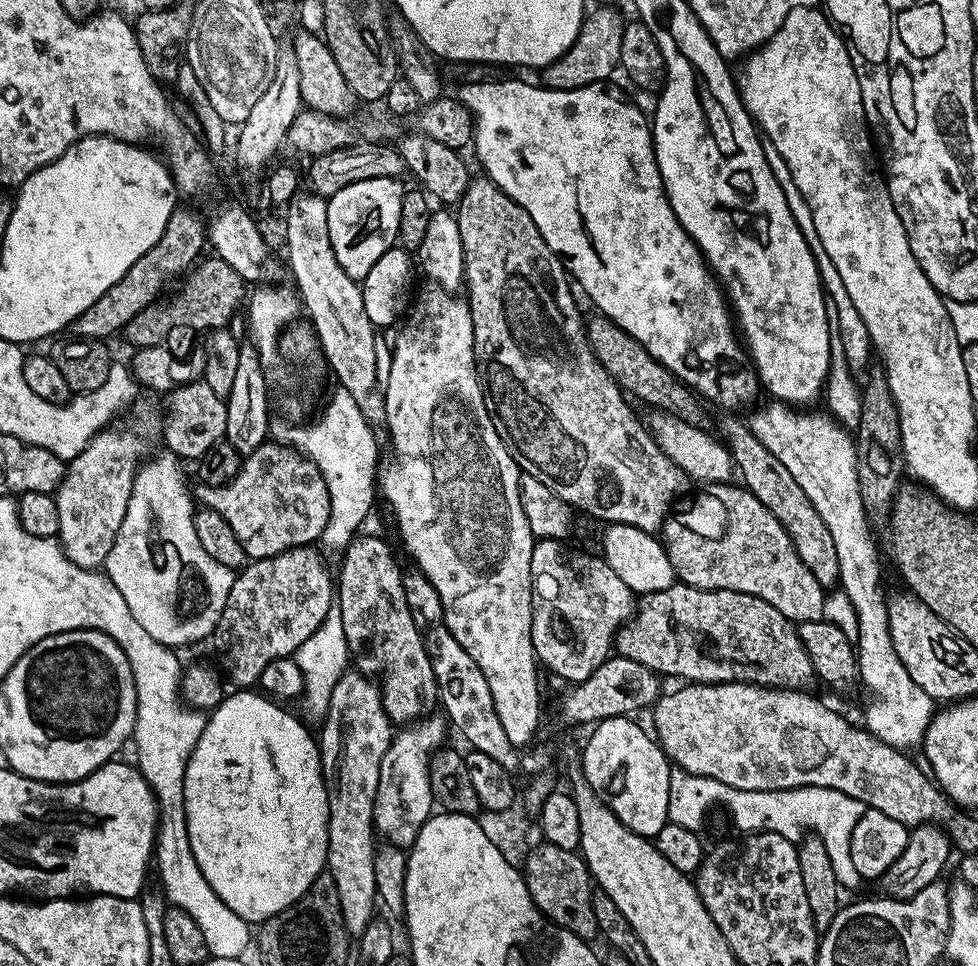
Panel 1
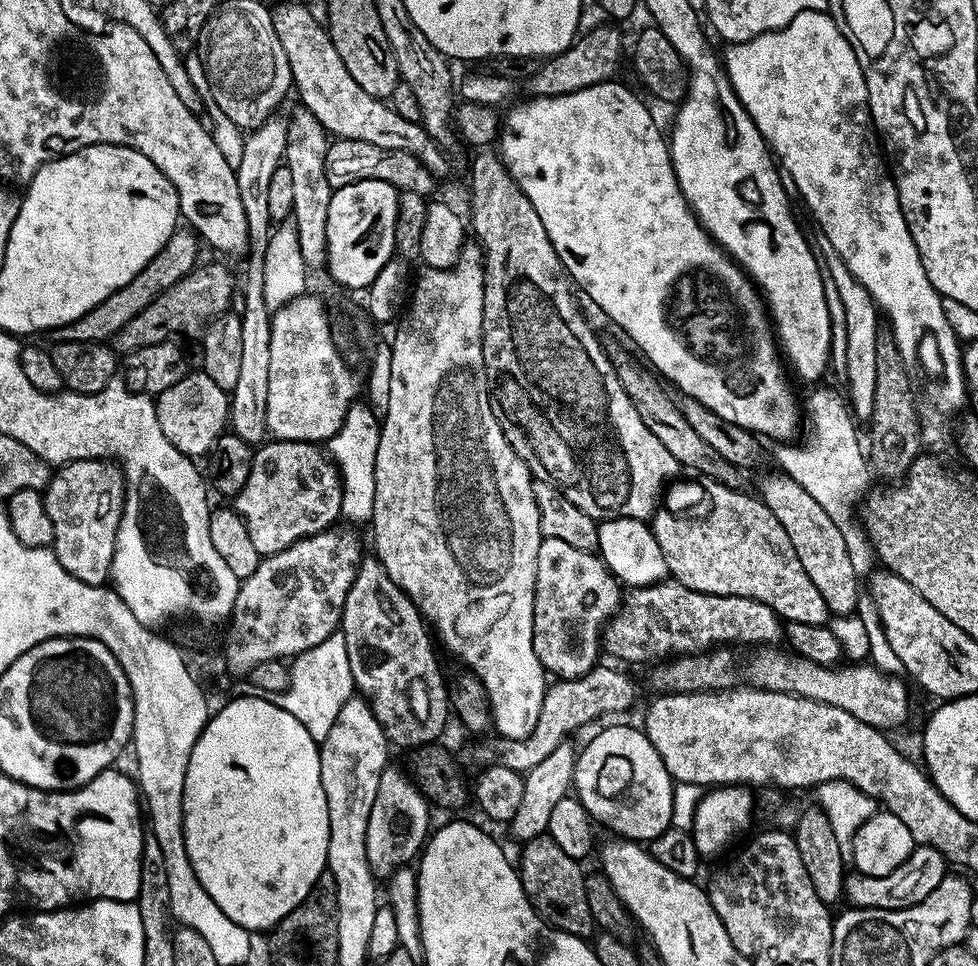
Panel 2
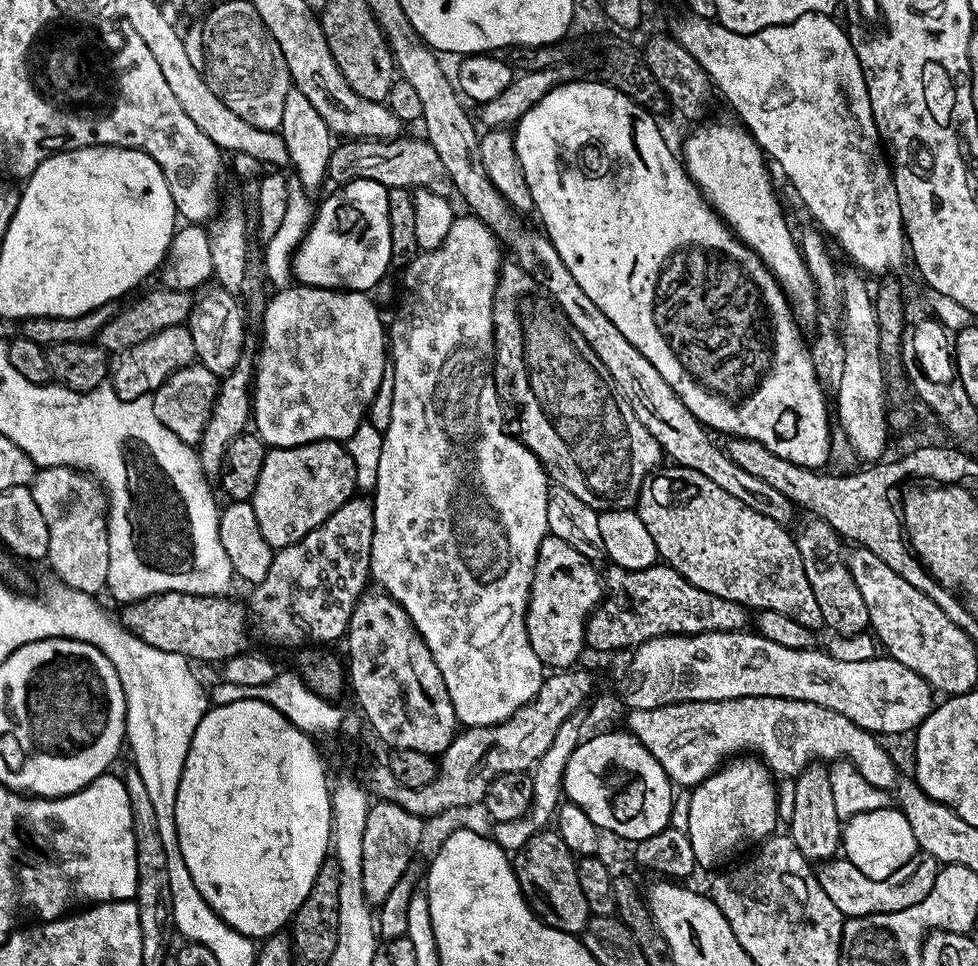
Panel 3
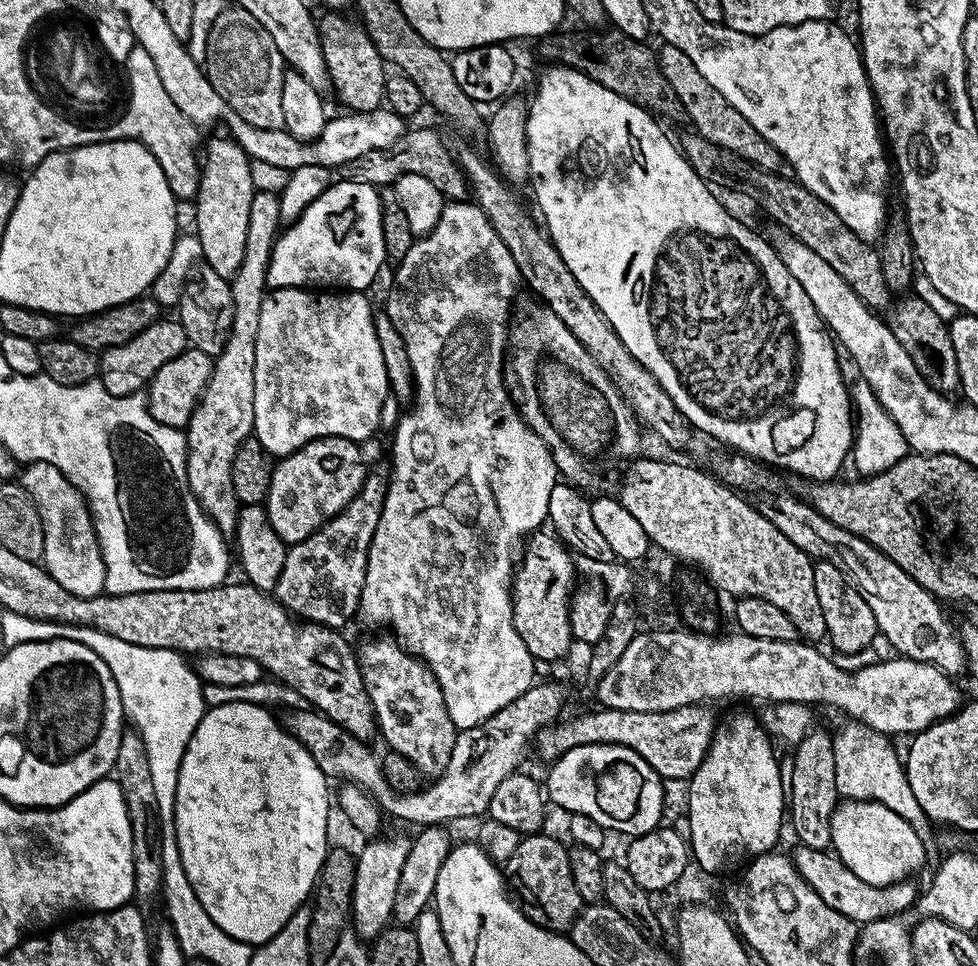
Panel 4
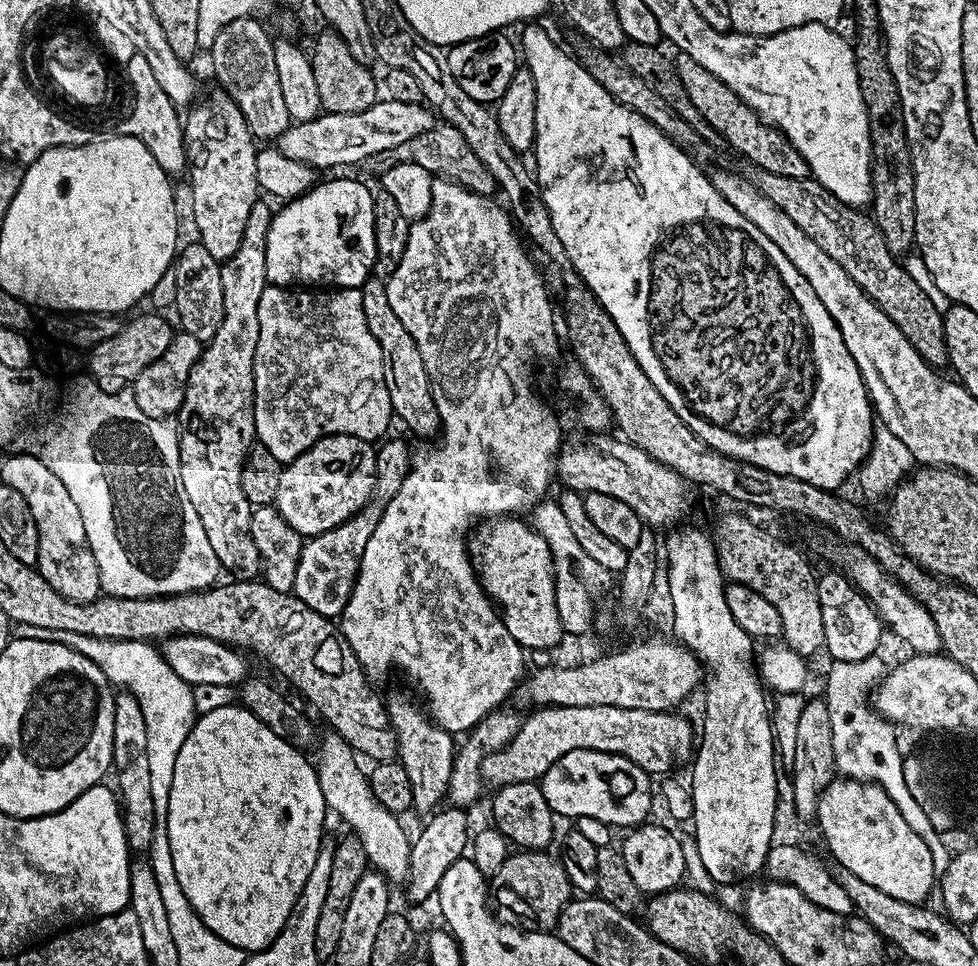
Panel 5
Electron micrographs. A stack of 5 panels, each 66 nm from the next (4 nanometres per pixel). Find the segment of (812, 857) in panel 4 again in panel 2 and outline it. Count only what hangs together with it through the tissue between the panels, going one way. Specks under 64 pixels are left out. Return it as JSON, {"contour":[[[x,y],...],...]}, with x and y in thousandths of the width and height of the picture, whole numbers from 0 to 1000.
{"contour":[[[949,874],[934,877],[931,884],[910,905],[905,907],[881,907],[867,905],[863,909],[862,931],[872,940],[897,940],[898,942],[918,942],[929,940],[955,925],[959,913],[967,906],[965,885]]]}

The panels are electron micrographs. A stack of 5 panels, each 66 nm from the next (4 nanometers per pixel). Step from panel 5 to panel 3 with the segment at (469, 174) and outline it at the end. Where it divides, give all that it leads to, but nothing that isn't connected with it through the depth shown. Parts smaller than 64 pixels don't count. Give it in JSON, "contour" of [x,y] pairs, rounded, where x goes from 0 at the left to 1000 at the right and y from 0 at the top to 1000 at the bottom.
{"contour":[[[360,143],[349,151],[340,152],[339,163],[335,169],[336,187],[340,186],[340,192],[351,193],[360,186],[381,186],[398,195],[416,195],[424,197],[426,195],[435,195],[449,203],[461,204],[464,196],[458,186],[456,180],[456,172],[452,172],[452,164],[448,164],[448,155],[444,155],[444,151],[439,149],[437,144],[429,145],[413,145],[414,143],[406,143],[403,145],[381,145],[379,143]]]}

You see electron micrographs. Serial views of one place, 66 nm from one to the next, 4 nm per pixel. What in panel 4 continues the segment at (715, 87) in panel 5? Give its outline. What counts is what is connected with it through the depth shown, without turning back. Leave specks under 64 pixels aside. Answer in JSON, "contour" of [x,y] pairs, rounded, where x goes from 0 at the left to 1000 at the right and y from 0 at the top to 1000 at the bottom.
{"contour":[[[679,46],[676,51],[673,57],[677,77],[681,77],[681,83],[689,93],[690,107],[699,111],[709,130],[725,145],[726,150],[748,156],[785,178],[797,179],[804,170],[798,157],[783,143],[779,143],[779,139],[775,139],[775,135],[771,135],[771,130],[767,130],[767,126],[759,122],[759,118],[755,118],[755,114],[751,114],[751,110],[746,110],[746,106],[742,106],[742,101],[730,93],[730,89],[726,89],[726,85],[722,85],[722,81],[718,81],[714,68],[710,68],[710,64],[706,64],[706,60],[701,60],[693,48]]]}

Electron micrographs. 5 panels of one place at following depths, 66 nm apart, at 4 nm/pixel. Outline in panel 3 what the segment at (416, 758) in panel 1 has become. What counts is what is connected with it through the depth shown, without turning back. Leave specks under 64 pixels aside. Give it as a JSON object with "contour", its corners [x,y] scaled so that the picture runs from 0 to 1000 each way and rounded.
{"contour":[[[384,828],[376,837],[374,860],[370,863],[370,921],[377,936],[388,938],[395,933],[399,921],[403,921],[407,911],[418,904],[421,885],[426,885],[428,869],[431,864],[433,848],[411,839],[411,834],[400,832],[398,828]]]}

